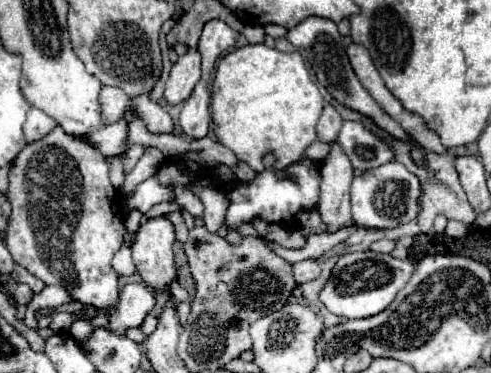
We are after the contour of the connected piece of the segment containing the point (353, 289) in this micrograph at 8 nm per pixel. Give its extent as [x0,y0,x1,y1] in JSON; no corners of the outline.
[319,250,415,318]

